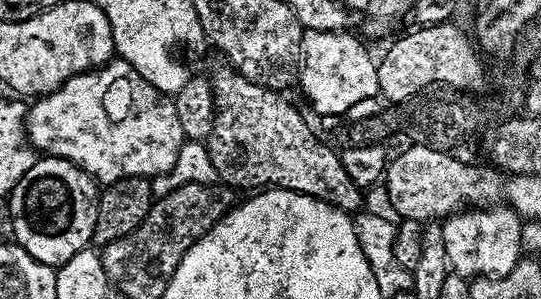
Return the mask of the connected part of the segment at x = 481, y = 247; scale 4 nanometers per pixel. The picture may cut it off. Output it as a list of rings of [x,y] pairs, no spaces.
[[[475,207],[470,211],[460,211],[442,222],[447,264],[462,277],[504,277],[513,271],[515,264],[524,256],[521,243],[523,221],[519,214],[510,207],[491,208],[495,207]]]

